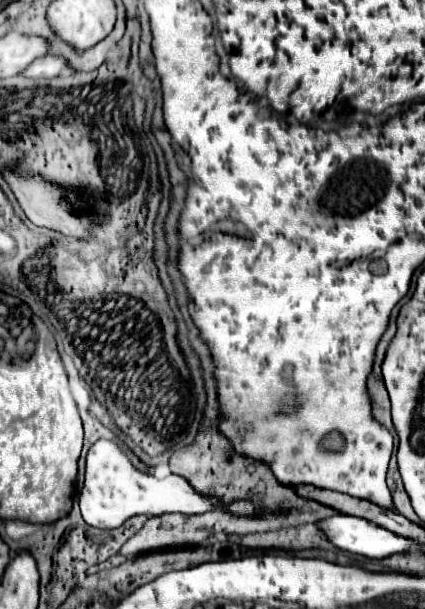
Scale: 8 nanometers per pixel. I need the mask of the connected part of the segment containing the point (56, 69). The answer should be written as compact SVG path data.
M49 55L49 57L41 57L41 61L35 61L23 75L25 77L45 77L45 79L53 79L57 77L63 69L67 69L69 63L67 59L59 57L59 55Z

